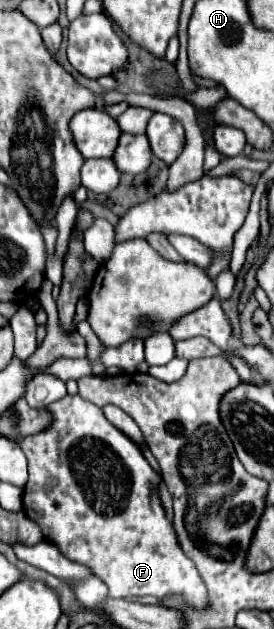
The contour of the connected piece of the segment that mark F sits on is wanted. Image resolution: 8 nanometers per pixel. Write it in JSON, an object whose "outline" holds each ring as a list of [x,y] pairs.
{"outline":[[[66,395],[48,405],[48,409],[54,415],[54,423],[46,431],[18,443],[28,459],[30,475],[24,487],[24,511],[40,525],[44,539],[52,541],[70,561],[88,565],[88,569],[108,585],[108,595],[114,599],[140,595],[164,599],[168,595],[184,595],[192,607],[204,609],[208,603],[206,587],[192,561],[180,549],[174,525],[168,521],[158,497],[162,477],[150,467],[140,447],[118,431],[100,407],[80,399],[80,395]]]}

